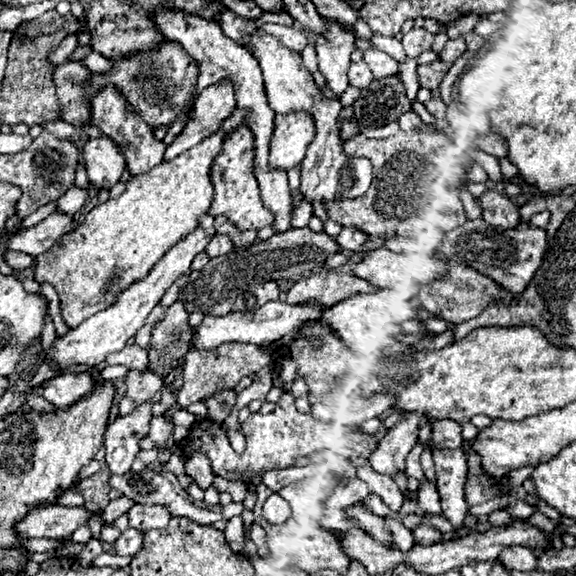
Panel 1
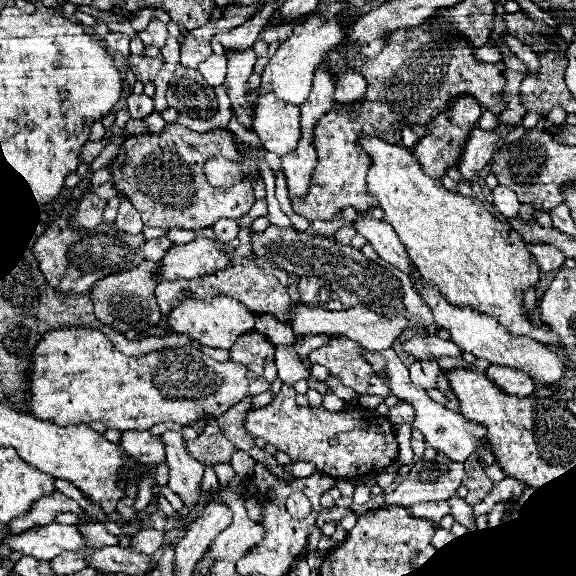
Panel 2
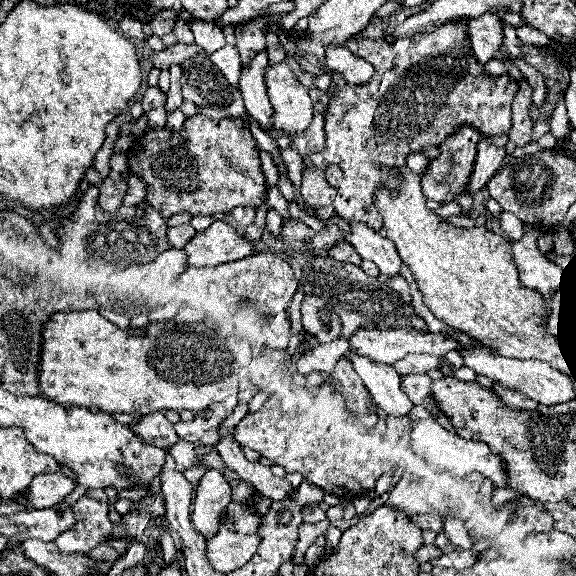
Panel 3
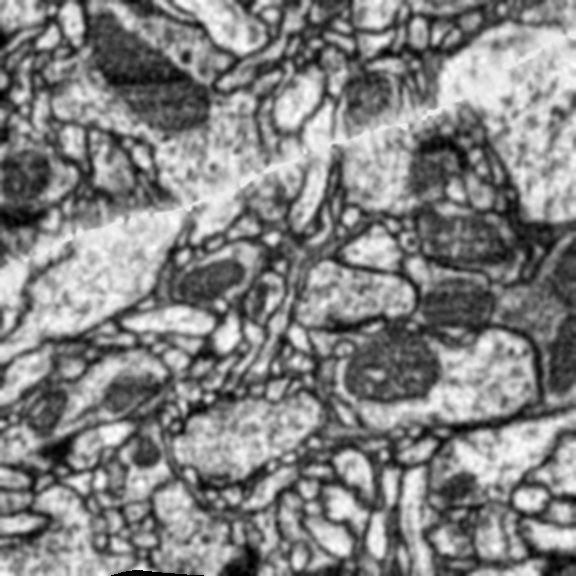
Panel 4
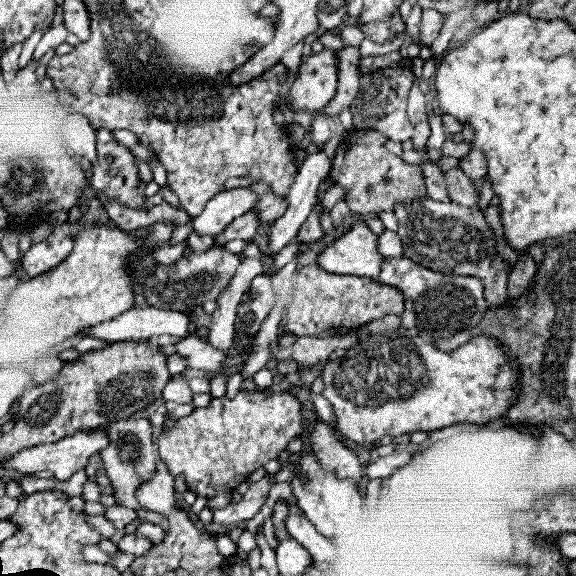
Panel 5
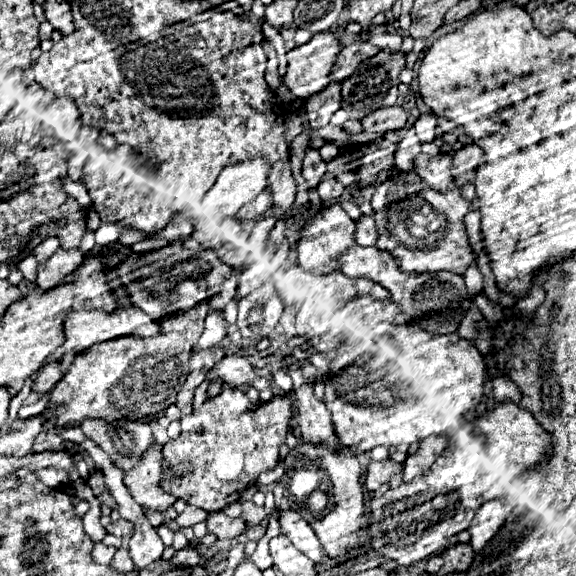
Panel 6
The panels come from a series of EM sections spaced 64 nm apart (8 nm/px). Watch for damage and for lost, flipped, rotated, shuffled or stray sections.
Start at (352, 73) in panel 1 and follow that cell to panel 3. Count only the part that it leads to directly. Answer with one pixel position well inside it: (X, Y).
(228, 64)

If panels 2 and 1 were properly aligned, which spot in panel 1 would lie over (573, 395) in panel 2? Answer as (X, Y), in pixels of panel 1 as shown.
(0, 401)

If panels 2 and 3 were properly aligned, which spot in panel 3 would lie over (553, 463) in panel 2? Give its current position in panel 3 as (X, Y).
(553, 481)

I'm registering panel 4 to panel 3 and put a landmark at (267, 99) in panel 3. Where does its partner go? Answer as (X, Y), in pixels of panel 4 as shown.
(312, 114)

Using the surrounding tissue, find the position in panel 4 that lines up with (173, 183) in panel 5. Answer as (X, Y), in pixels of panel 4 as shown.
(164, 189)

